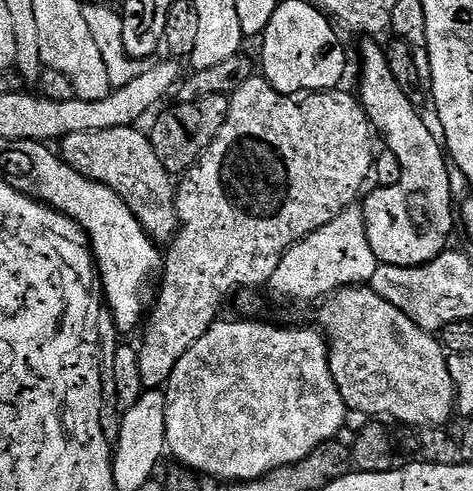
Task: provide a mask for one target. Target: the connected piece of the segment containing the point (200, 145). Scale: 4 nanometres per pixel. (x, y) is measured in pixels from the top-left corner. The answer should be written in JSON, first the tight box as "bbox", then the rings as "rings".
{"bbox":[148,94,230,175],"rings":[[[220,94],[208,95],[194,103],[174,103],[167,113],[158,117],[158,122],[148,129],[148,136],[152,147],[156,151],[156,159],[164,163],[164,167],[171,175],[185,174],[197,161],[202,160],[202,152],[210,146],[212,139],[224,127],[224,119],[228,115],[230,106],[229,96]]]}

